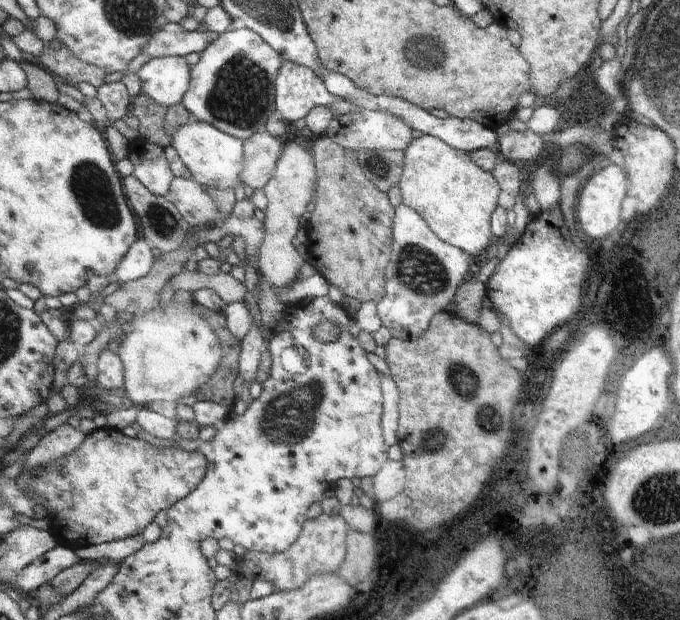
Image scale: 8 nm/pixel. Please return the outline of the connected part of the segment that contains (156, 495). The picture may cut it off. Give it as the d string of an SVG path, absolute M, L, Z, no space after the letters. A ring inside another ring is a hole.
M105 426L95 429L79 450L39 468L35 478L27 484L26 495L47 510L49 521L53 521L53 536L61 546L74 548L123 540L143 534L143 530L155 521L159 512L187 498L206 477L207 458L201 452L187 452L179 447L156 446L139 440L129 431L120 431Z

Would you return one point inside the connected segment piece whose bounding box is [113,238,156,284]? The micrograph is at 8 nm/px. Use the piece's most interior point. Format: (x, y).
(139, 261)

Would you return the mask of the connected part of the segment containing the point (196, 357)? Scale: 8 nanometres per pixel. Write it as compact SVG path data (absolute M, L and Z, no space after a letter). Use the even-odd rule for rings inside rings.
M171 299L166 306L159 304L151 312L134 314L129 321L131 332L123 334L118 340L119 356L125 366L125 388L128 398L135 405L145 405L147 402L177 402L181 398L195 395L199 388L203 388L213 374L219 371L221 362L225 359L221 342L215 335L215 331L203 320L203 316L192 305L192 301L186 306L177 304Z

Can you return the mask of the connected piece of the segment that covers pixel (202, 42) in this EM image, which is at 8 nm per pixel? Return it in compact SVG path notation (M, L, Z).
M177 23L165 24L153 40L143 48L143 54L150 59L165 56L187 56L191 52L203 52L211 42L219 40L223 34L211 32L206 28L186 31Z

